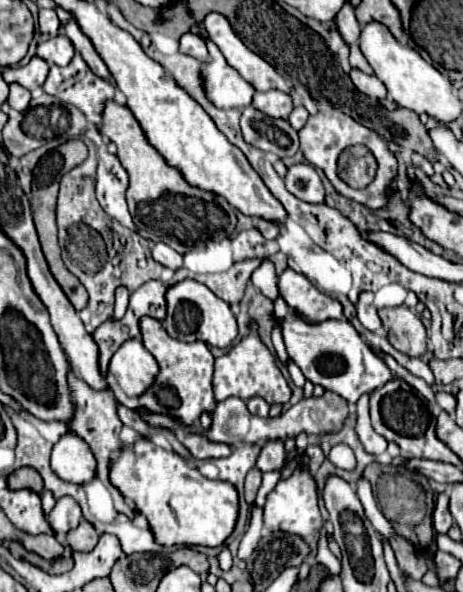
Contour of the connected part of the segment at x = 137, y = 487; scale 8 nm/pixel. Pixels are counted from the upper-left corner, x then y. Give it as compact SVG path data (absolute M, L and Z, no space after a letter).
M138 438L130 448L122 448L120 454L110 462L110 482L126 500L136 506L140 514L146 516L154 540L162 546L220 546L236 526L238 494L232 484L204 478L196 470L188 468L174 450L154 446L146 438Z

